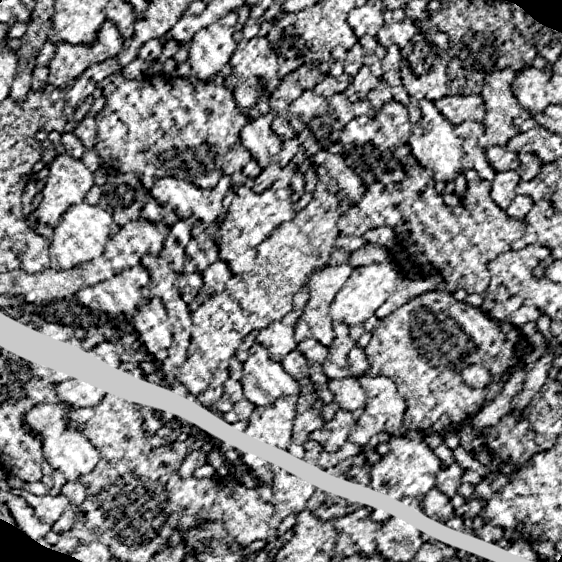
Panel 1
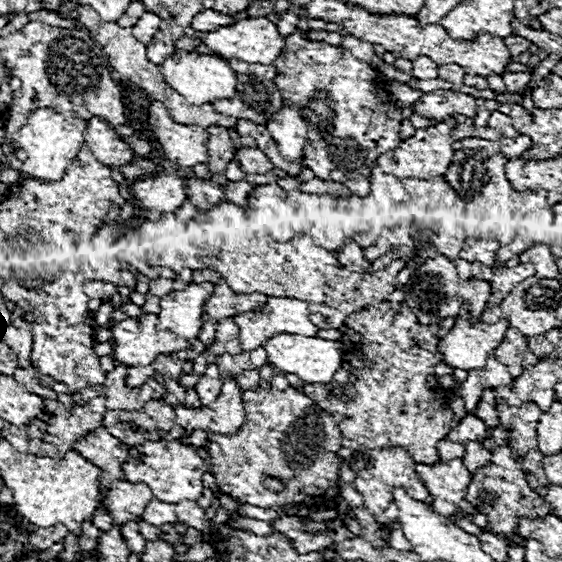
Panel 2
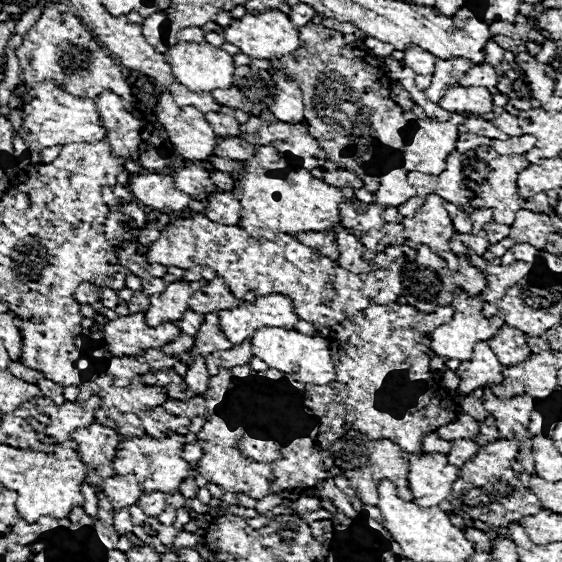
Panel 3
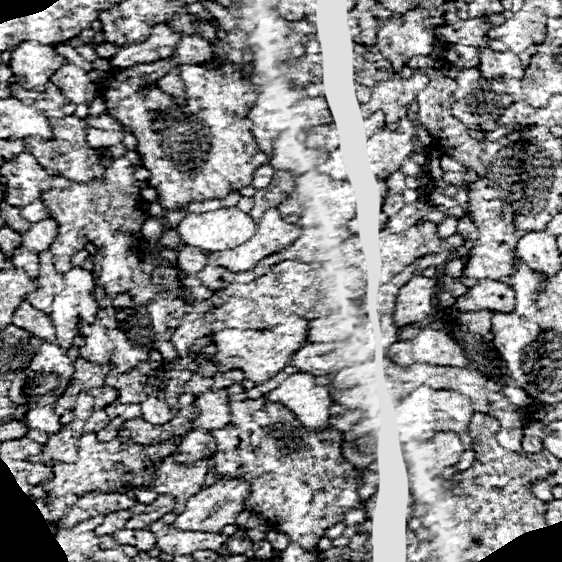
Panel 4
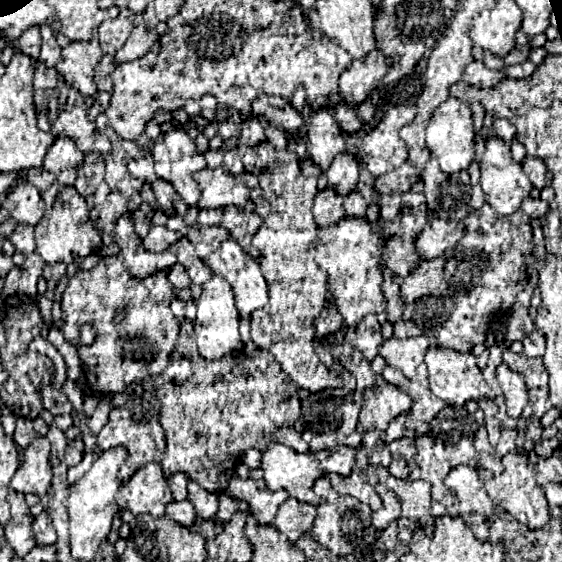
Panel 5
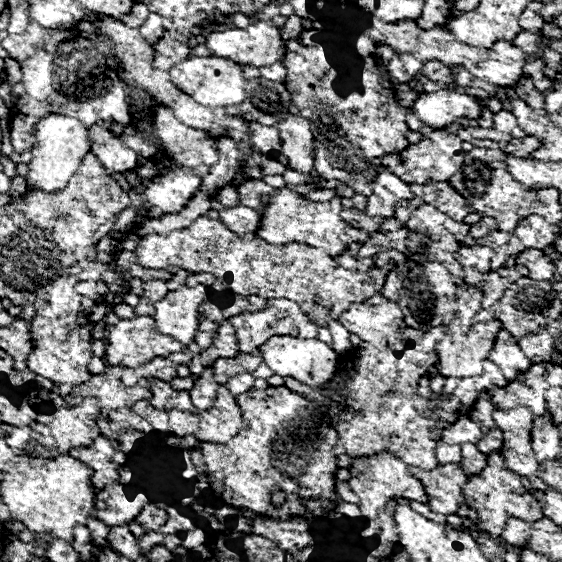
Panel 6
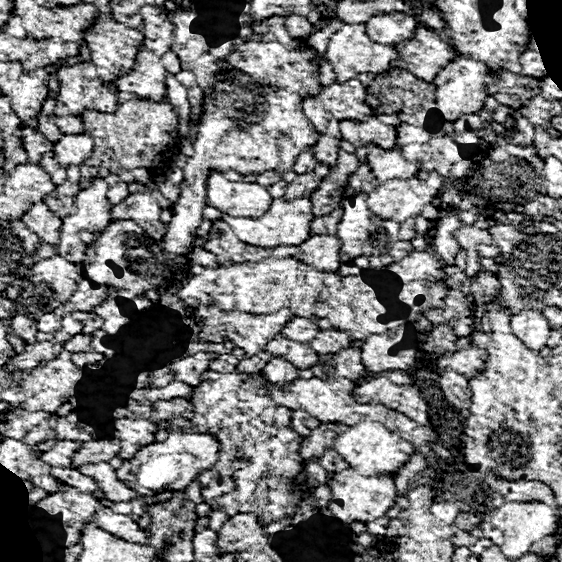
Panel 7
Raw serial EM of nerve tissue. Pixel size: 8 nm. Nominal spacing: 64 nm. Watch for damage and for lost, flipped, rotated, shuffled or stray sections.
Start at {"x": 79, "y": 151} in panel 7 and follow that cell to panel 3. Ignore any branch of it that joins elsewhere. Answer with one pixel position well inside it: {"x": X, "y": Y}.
{"x": 466, "y": 427}

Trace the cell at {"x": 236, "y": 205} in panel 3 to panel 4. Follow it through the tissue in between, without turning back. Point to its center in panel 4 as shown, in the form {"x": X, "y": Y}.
{"x": 326, "y": 328}

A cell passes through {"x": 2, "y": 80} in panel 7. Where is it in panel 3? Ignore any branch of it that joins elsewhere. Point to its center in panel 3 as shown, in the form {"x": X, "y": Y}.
{"x": 488, "y": 490}

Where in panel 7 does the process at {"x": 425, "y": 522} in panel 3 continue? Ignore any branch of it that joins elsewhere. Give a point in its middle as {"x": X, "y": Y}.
{"x": 65, "y": 23}

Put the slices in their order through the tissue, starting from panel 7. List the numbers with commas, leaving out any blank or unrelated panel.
7, 4, 1, 6, 2, 5, 3

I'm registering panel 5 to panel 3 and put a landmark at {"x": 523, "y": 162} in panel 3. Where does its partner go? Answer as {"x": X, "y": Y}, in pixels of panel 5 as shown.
{"x": 475, "y": 468}

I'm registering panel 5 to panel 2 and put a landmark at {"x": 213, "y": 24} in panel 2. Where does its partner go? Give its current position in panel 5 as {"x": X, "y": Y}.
{"x": 502, "y": 136}

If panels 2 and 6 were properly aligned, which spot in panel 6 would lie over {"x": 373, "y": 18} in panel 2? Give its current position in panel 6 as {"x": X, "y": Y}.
{"x": 380, "y": 18}

